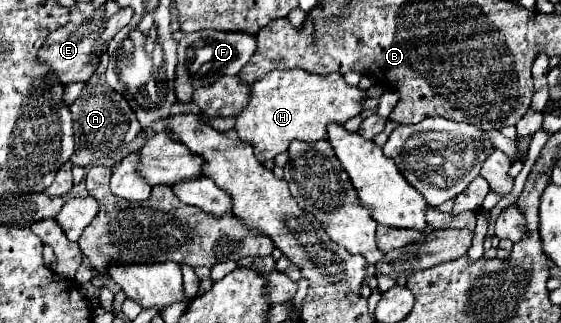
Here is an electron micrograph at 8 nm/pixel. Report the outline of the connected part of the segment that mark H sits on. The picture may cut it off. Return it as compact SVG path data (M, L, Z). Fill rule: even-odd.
M303 69L269 71L265 77L257 79L249 89L249 103L235 117L235 131L243 143L249 143L255 149L255 157L261 163L275 159L279 153L285 153L293 139L327 139L327 123L345 123L347 119L361 113L363 97L378 99L385 91L380 85L374 85L367 90L349 87L343 81L343 75L339 73L315 75L305 73Z

